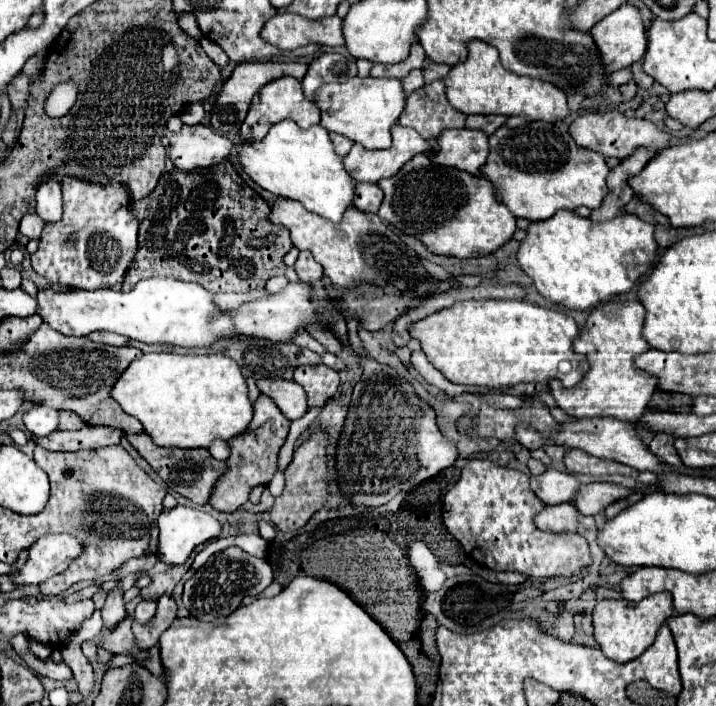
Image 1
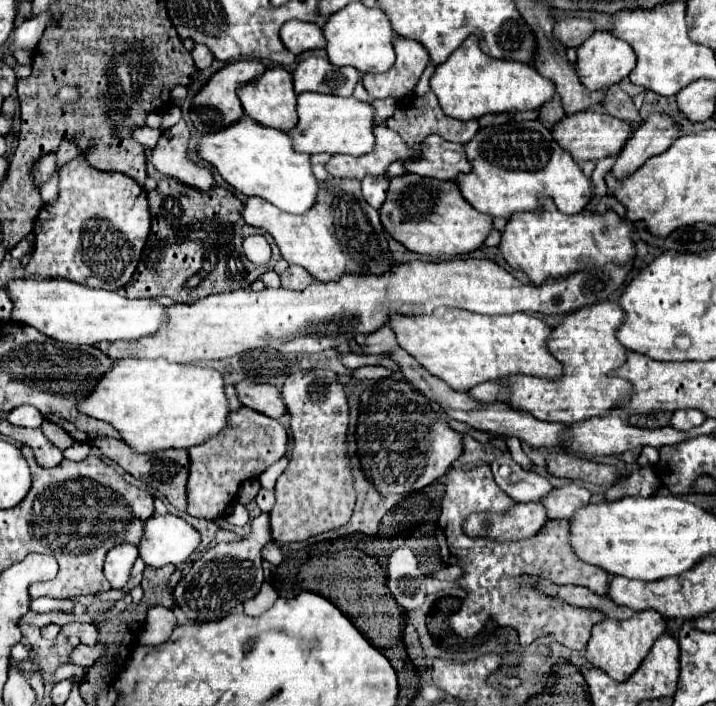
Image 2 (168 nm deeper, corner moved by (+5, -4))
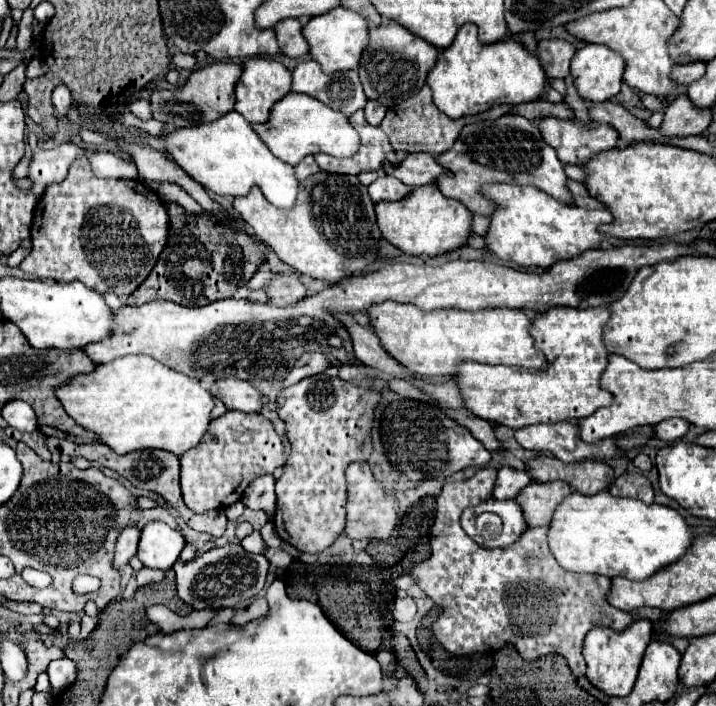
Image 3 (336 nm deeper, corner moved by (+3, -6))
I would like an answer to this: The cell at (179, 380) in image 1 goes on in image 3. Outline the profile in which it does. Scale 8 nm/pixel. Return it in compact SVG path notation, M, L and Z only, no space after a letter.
M125 356L107 364L99 364L89 374L79 374L57 388L57 398L69 418L73 418L87 432L95 432L99 442L107 444L117 454L127 454L145 448L163 448L175 456L195 448L209 428L209 414L213 410L213 396L201 386L199 380L175 372L149 356Z

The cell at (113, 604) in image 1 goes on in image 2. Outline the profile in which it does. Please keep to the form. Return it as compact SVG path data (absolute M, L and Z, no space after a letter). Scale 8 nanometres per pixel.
M117 544L109 550L105 558L105 578L111 582L111 588L119 590L129 580L129 570L135 564L139 552L133 544Z

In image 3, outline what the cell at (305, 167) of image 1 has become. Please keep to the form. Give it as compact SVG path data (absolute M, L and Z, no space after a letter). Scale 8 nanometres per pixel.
M229 112L215 122L175 128L159 138L165 142L169 156L195 178L195 182L219 196L245 196L251 186L259 186L265 198L277 208L291 208L295 204L297 180L293 166L275 158L239 112Z

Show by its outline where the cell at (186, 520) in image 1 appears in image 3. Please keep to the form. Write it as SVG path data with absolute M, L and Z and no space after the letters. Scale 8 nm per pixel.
M151 522L141 530L137 558L147 568L169 570L179 558L185 538L163 522Z

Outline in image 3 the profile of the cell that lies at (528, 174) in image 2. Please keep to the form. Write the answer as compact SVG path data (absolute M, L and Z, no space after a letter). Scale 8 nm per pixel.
M501 116L497 120L483 120L475 124L467 124L455 146L451 150L439 154L439 164L451 172L451 176L439 176L435 180L439 192L445 198L453 198L469 208L473 214L491 216L495 206L479 194L481 184L493 182L509 182L509 184L531 184L559 202L571 204L571 192L567 190L567 176L563 172L563 164L559 162L555 150L547 146L541 138L541 132L535 122L529 122L523 116Z

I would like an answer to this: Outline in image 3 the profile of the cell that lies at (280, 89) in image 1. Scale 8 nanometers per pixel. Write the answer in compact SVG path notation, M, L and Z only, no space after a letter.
M251 58L243 64L243 74L235 86L235 110L247 118L247 122L265 122L269 118L271 106L279 102L291 88L291 72L277 60L271 58Z

